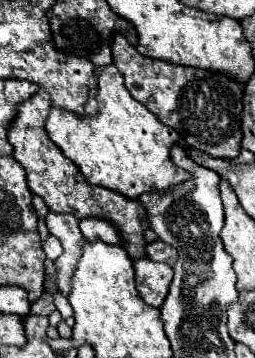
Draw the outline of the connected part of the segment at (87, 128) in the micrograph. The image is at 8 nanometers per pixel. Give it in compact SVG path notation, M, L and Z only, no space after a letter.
M116 65L98 69L96 81L96 117L82 117L60 107L50 109L46 131L62 153L82 169L82 175L92 185L114 189L130 199L138 199L146 191L166 191L184 183L190 173L176 167L170 159L170 149L178 143L180 135L130 95Z

